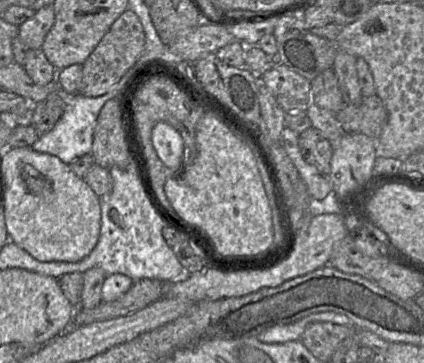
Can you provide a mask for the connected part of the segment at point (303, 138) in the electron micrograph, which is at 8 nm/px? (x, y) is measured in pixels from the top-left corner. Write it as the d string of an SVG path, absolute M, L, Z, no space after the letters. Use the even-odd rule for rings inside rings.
M310 127L298 135L298 145L307 163L315 166L322 175L330 175L333 142L326 139L315 128Z

